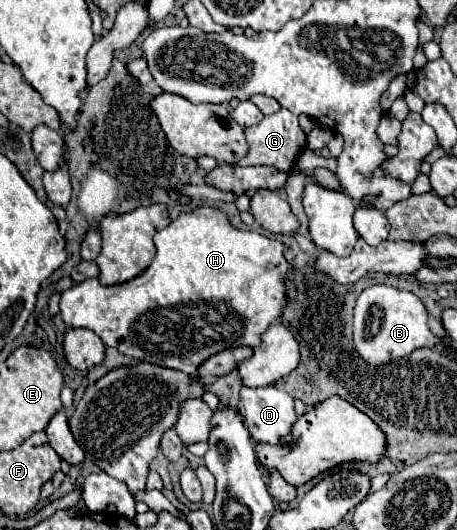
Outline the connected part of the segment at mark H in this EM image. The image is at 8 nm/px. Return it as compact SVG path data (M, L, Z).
M195 207L189 213L181 213L177 219L173 219L173 223L169 223L165 229L157 231L153 241L155 241L155 247L157 247L155 259L137 277L133 277L133 279L129 279L125 283L119 283L119 285L111 285L111 287L109 285L101 285L99 279L85 279L83 283L77 283L71 289L63 291L61 293L61 317L63 317L63 321L69 327L85 327L85 329L95 331L107 347L115 347L121 353L125 353L127 357L133 357L133 359L145 361L145 363L155 363L155 365L161 365L161 367L181 369L185 373L195 373L203 361L207 361L211 355L215 355L219 351L225 351L229 347L241 347L241 345L257 347L257 345L261 345L261 335L267 331L267 327L277 317L283 315L283 309L287 305L285 283L287 283L287 279L291 275L291 263L283 255L287 247L281 241L269 239L269 237L265 237L265 235L261 235L257 231L243 231L243 229L233 227L229 223L227 213L223 213L217 207Z

